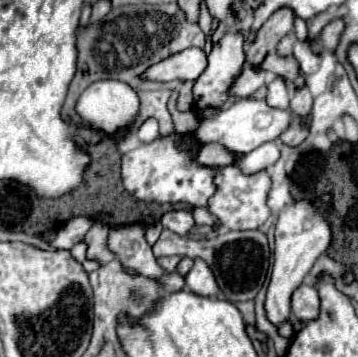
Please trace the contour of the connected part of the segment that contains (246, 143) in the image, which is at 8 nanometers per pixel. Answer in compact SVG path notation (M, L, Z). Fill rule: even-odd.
M242 98L242 100L225 102L218 112L214 108L204 110L194 136L200 144L218 142L224 148L228 148L230 152L248 154L254 148L262 146L264 142L276 140L286 130L286 126L290 126L290 118L292 118L290 110L276 110L276 108L268 108L268 104L264 100Z

